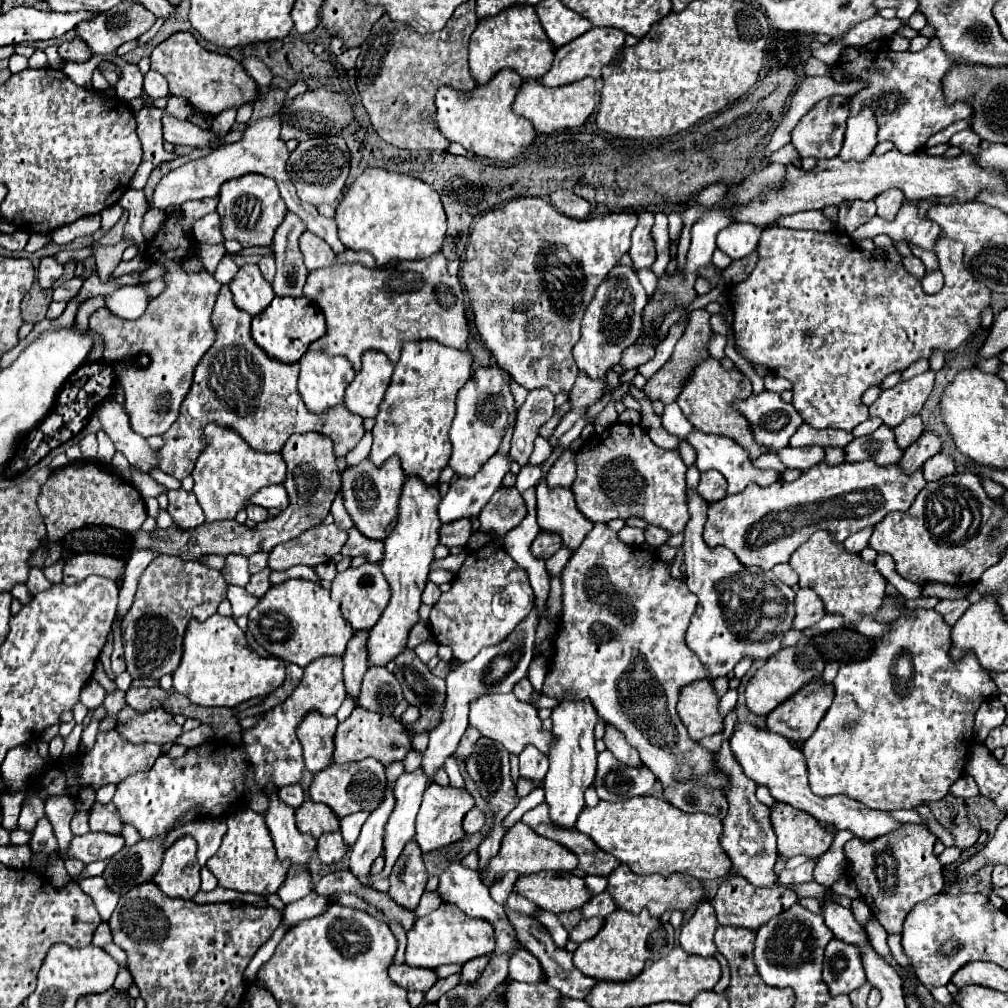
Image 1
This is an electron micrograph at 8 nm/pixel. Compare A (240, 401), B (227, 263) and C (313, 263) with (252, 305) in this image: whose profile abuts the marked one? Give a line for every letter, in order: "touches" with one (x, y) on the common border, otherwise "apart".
A: touches (238, 306)
B: touches (234, 276)
C: apart

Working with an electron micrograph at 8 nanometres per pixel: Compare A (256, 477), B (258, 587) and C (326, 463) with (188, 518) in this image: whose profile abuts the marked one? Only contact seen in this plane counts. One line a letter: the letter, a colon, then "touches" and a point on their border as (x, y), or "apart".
A: touches (199, 505)
B: apart
C: touches (190, 528)

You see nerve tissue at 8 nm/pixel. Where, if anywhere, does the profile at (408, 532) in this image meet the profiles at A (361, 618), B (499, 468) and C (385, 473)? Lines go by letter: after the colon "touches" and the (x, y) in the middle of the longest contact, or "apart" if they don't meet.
A: touches (389, 597)
B: touches (437, 513)
C: touches (398, 511)

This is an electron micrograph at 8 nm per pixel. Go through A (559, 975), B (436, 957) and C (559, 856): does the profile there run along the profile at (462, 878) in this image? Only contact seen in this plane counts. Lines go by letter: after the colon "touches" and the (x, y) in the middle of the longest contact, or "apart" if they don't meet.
A: touches (512, 925)
B: touches (476, 917)
C: touches (485, 883)

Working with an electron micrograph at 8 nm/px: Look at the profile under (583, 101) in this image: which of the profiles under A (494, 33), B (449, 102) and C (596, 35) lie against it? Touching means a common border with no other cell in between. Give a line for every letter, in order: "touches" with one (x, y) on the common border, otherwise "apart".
A: touches (532, 79)
B: touches (518, 114)
C: touches (566, 84)

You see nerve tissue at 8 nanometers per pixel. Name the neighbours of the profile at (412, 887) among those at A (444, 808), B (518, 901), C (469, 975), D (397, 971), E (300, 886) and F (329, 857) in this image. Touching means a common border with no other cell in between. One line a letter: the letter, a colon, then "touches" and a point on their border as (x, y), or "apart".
A: touches (418, 846)
B: apart
C: apart
D: apart
E: apart
F: apart

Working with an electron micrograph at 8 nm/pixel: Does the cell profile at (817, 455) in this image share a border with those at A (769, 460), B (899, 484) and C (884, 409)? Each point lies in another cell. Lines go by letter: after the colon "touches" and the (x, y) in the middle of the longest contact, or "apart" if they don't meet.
A: touches (780, 460)
B: touches (812, 466)
C: apart

